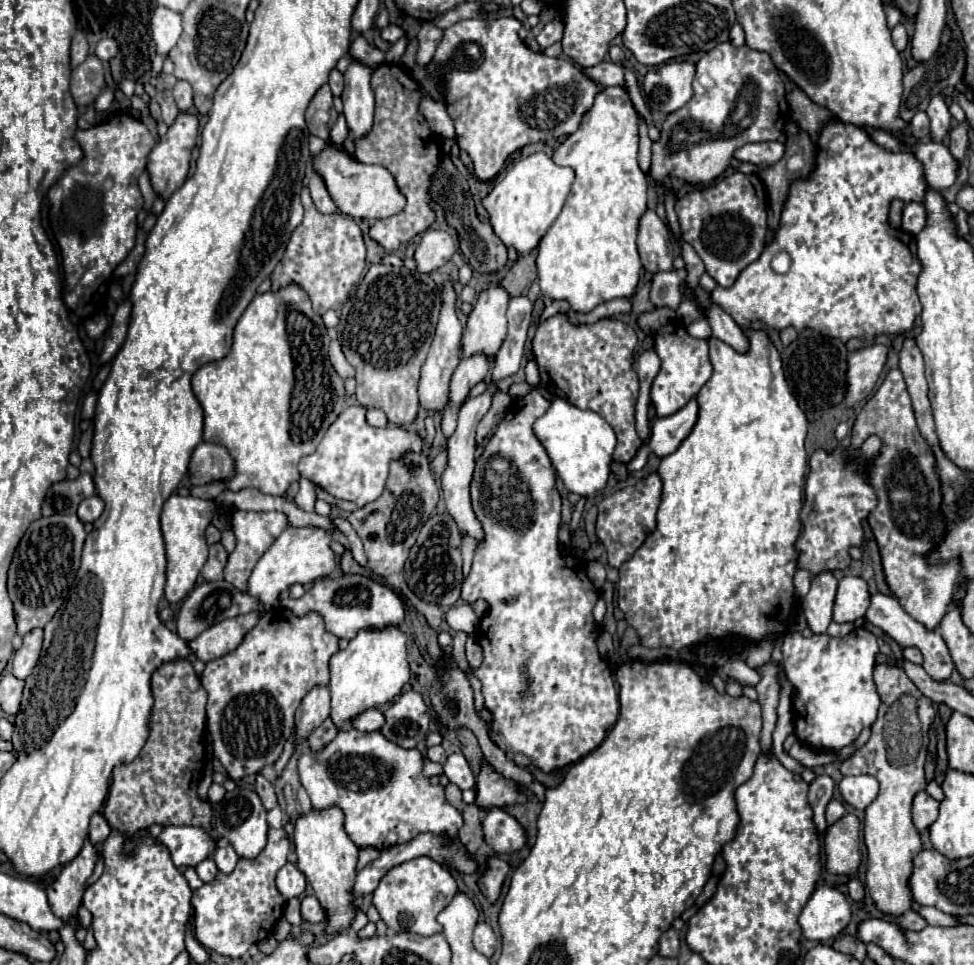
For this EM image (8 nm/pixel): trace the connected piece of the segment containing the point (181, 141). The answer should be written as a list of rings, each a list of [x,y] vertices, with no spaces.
[[[180,111],[176,121],[168,127],[168,133],[156,143],[156,147],[148,155],[148,173],[152,179],[152,187],[162,199],[168,199],[186,181],[192,147],[196,145],[196,141],[198,141],[198,117],[192,113]]]

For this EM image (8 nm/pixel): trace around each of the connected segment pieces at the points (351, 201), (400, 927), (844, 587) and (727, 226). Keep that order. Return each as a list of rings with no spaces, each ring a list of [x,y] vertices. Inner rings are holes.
[[[326,145],[324,151],[314,159],[314,167],[322,175],[338,209],[348,217],[378,221],[378,219],[398,215],[406,205],[406,197],[398,189],[390,171],[378,165],[366,165],[356,159],[350,159],[350,155],[342,151],[342,147]]]
[[[416,857],[390,869],[386,877],[382,877],[378,889],[374,891],[374,907],[378,909],[382,921],[396,933],[412,931],[430,937],[442,931],[442,927],[438,927],[436,915],[442,911],[442,907],[446,907],[446,903],[450,903],[456,891],[458,887],[450,871],[438,867],[438,863],[434,863],[432,859]]]
[[[844,577],[838,583],[832,621],[854,623],[856,619],[864,617],[864,613],[868,609],[868,599],[870,599],[870,591],[868,591],[868,585],[864,579]]]
[[[730,173],[734,177],[724,177],[720,183],[714,183],[704,189],[694,189],[686,193],[682,199],[676,201],[676,213],[682,227],[682,237],[688,241],[700,259],[706,265],[706,273],[720,285],[720,287],[732,287],[740,271],[756,261],[766,245],[766,187],[758,175],[744,175],[744,173]]]

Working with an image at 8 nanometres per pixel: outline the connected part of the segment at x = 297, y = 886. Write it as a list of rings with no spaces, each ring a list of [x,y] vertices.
[[[288,861],[276,875],[276,887],[286,899],[292,899],[292,897],[298,897],[304,893],[306,877],[294,863]]]

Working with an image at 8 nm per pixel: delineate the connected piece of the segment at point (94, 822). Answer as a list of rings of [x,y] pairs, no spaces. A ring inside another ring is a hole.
[[[102,813],[92,815],[92,819],[90,819],[90,831],[88,831],[90,843],[92,843],[92,845],[102,843],[102,841],[106,839],[106,835],[110,835],[110,825],[106,823],[104,815],[102,815]]]

